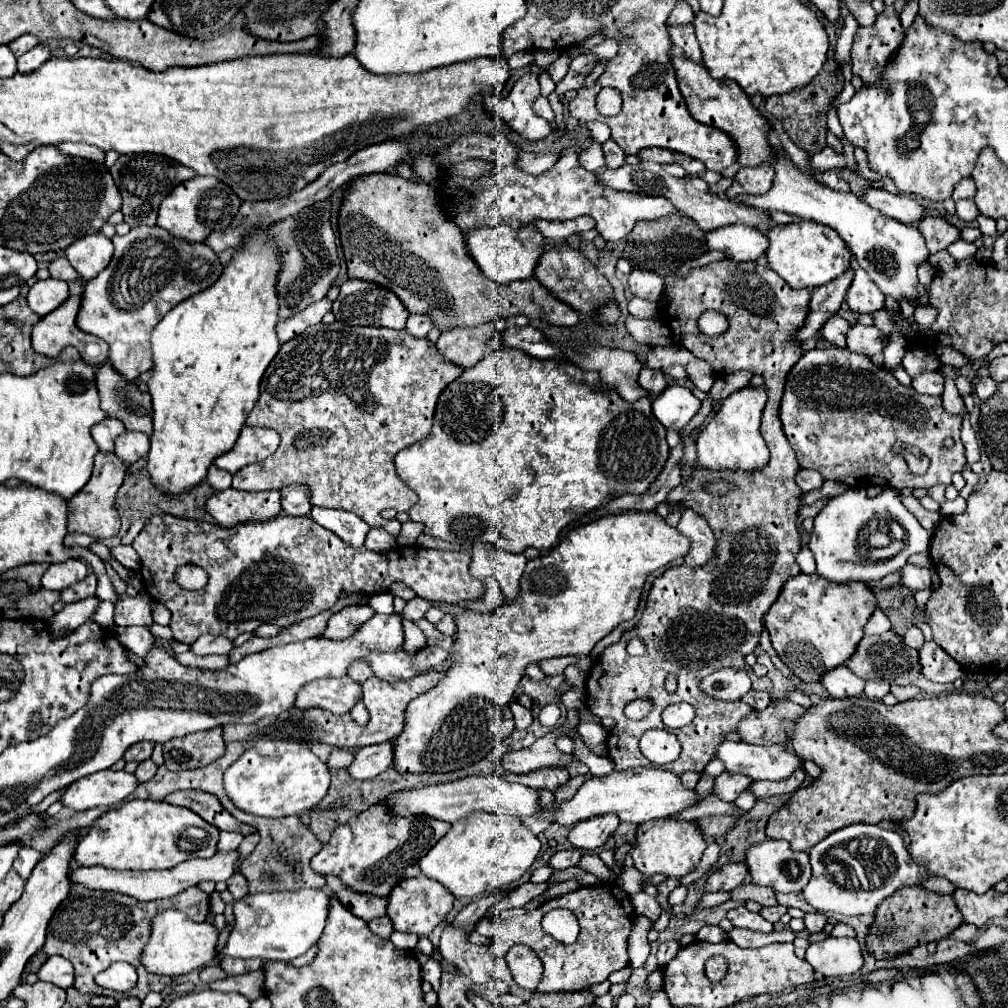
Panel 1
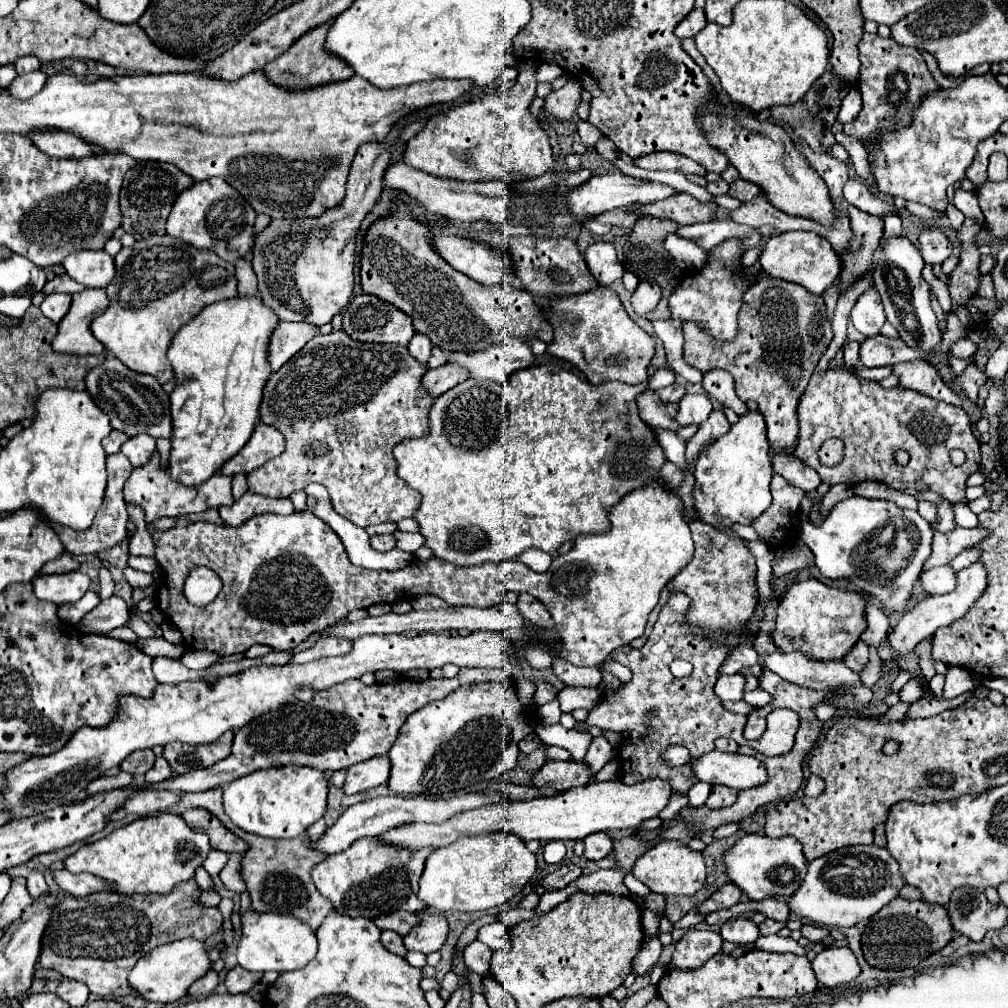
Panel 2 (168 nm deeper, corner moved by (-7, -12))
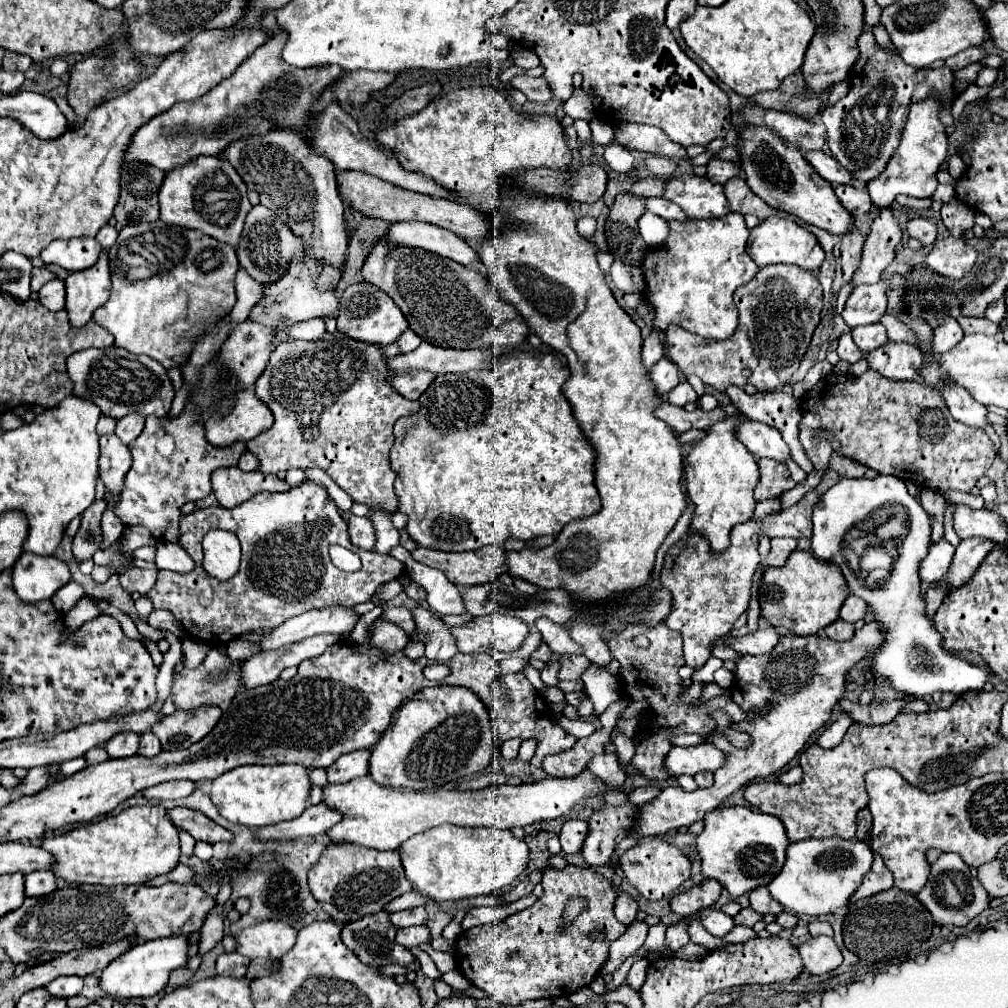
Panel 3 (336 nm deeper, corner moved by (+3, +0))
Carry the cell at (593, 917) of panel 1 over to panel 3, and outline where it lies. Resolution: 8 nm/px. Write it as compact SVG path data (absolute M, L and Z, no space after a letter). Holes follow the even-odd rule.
M567 865L565 869L549 869L543 873L543 895L537 899L537 903L529 909L523 909L495 925L483 925L473 927L469 931L463 931L457 937L457 951L455 951L455 963L459 971L479 989L483 989L491 999L503 1005L519 1005L527 999L543 999L543 997L569 997L569 993L587 987L601 971L603 963L609 957L609 945L625 933L625 925L615 919L613 903L617 897L617 891L613 889L611 881L605 879L601 873L589 869L589 867L577 867ZM571 897L583 897L585 899L585 911L567 925L565 931L561 929L561 913L565 909L565 903ZM599 929L605 937L601 941L595 941L591 937L591 931Z

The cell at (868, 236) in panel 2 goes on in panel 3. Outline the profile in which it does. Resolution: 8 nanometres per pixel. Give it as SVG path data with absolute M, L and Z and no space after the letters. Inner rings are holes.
M849 185L849 187L837 187L835 189L841 205L853 215L853 217L861 217L861 215L867 215L871 211L871 197L869 193L863 189L863 187L855 187L855 185Z

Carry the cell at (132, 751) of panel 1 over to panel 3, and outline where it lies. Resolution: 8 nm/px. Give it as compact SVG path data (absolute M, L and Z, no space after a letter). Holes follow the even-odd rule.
M125 731L125 733L119 733L115 737L111 737L105 745L109 757L113 759L125 759L125 757L131 757L131 755L137 755L137 749L139 749L139 735L137 733L131 733L131 731Z

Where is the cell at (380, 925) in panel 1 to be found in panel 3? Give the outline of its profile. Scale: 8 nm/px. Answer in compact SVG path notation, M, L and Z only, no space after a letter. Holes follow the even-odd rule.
M379 911L359 921L345 923L341 931L341 939L353 953L359 955L363 963L369 965L409 965L413 963L413 955L395 941L395 927L389 921L389 913Z

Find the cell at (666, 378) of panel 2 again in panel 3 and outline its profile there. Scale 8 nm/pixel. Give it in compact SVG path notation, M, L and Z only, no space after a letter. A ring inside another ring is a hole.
M653 331L645 343L643 343L643 353L641 353L641 359L643 359L643 367L649 371L659 359L663 357L663 343L659 339L659 333Z

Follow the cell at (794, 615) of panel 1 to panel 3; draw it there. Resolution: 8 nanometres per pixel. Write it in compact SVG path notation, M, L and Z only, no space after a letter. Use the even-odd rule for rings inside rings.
M795 551L783 567L767 569L759 587L763 619L771 627L785 629L791 635L819 635L821 629L839 619L839 609L847 595L849 587L837 565L801 551Z

